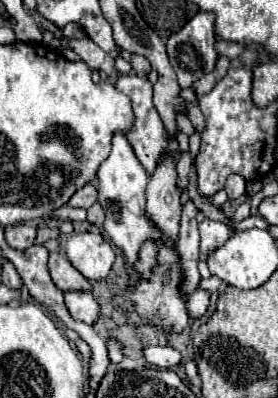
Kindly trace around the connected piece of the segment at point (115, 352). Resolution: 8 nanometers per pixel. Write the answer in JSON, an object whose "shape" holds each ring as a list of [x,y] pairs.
{"shape":[[[107,338],[107,350],[109,350],[109,360],[113,364],[119,364],[123,360],[123,344],[115,338]]]}

